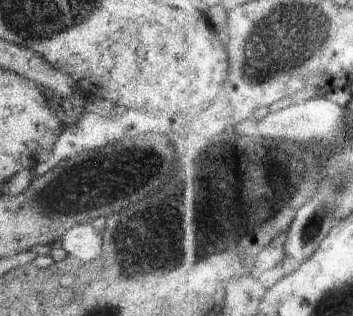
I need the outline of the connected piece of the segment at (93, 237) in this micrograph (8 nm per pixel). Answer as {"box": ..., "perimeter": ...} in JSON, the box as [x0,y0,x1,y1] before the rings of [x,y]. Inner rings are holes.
{"box":[60,224,102,262],"perimeter":[[[78,224],[78,226],[70,228],[68,232],[64,232],[64,236],[60,238],[60,244],[67,254],[70,252],[70,256],[84,260],[84,262],[90,262],[90,260],[96,260],[100,256],[102,240],[94,232],[92,226]]]}

